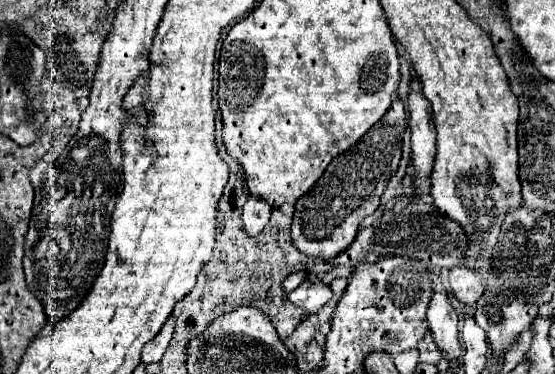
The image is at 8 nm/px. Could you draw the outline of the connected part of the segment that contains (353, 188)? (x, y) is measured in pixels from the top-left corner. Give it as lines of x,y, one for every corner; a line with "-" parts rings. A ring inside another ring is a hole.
395,99
383,119
375,123
375,127
369,129
351,149
337,155
319,181
295,203
291,237
301,253
329,259
353,243
359,223
381,205
381,195
399,167
405,129
407,113
401,99

